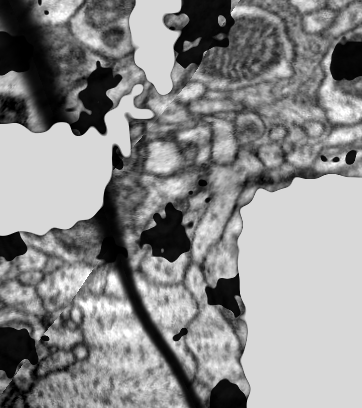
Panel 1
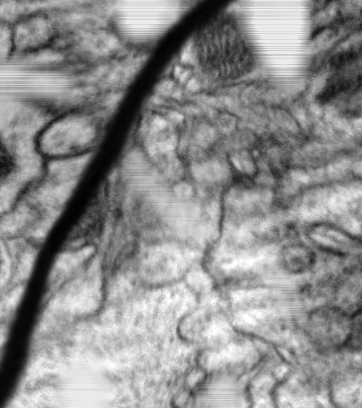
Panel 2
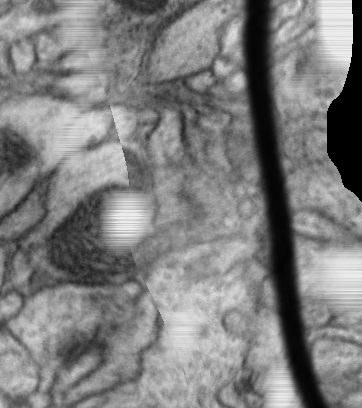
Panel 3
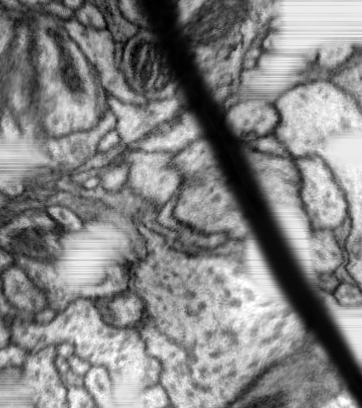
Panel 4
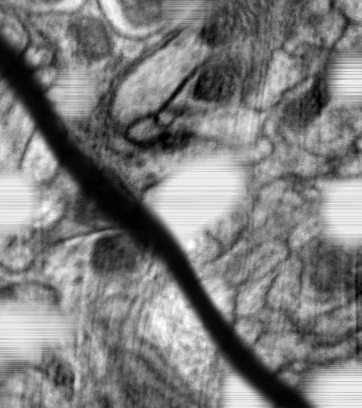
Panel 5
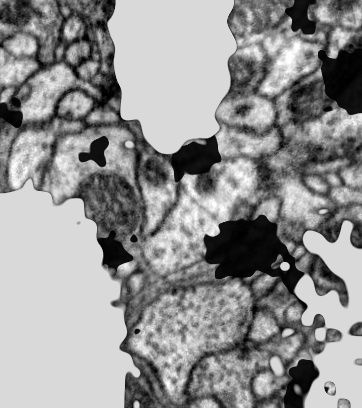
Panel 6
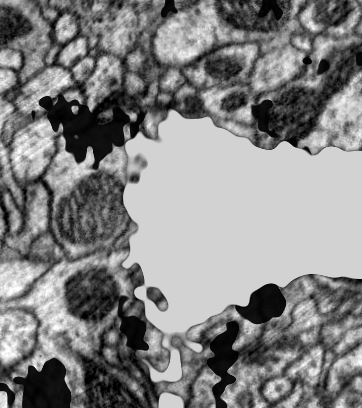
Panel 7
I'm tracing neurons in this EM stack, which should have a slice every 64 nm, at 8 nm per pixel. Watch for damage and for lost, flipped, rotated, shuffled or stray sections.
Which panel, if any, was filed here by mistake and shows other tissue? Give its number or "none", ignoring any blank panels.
none

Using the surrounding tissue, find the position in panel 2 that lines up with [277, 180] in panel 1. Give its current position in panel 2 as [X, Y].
[254, 186]

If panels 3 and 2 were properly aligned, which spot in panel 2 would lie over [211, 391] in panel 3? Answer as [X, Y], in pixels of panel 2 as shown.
[168, 401]

